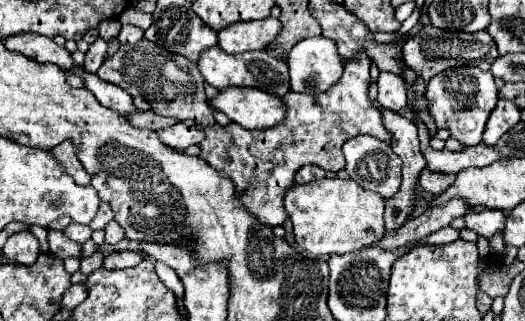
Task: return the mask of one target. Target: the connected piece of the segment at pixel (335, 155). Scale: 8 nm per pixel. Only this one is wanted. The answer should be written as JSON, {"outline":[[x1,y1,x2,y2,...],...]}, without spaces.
{"outline":[[357,52,355,60,343,60,343,76,327,92,319,96,289,92,283,96,283,102,287,104,287,116,273,128,253,132,235,122,227,126,213,124,207,130,203,128,205,138,199,142,199,158,215,168,219,176,233,180,235,196,243,206,247,206,251,216,257,216,257,220,269,228,281,226,287,220,283,196,293,184,293,176,301,166,315,164,323,170,343,170,345,158,341,146,345,140,357,134,371,134,379,140,391,142,389,132,383,128,379,110,367,96,369,64,371,60,367,60,367,52]]}

